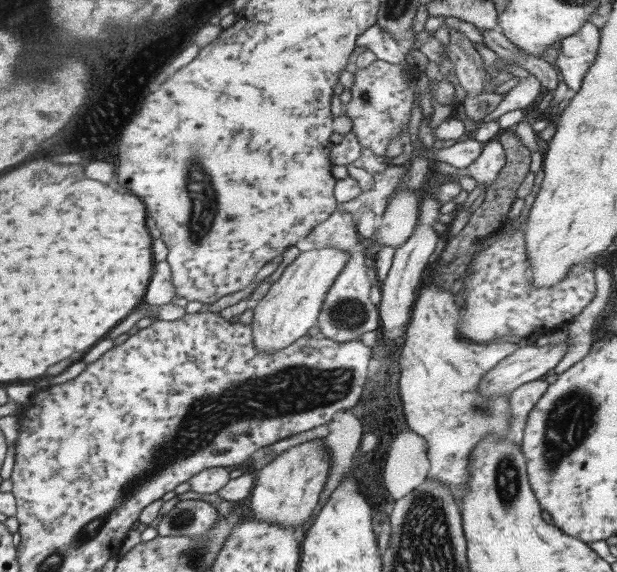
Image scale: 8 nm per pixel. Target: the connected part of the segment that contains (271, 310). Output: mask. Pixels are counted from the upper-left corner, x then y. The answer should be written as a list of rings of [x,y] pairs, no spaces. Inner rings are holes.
[[[332,247],[300,252],[253,310],[254,320],[251,329],[255,349],[276,352],[308,335],[308,330],[317,325],[324,299],[332,289],[336,278],[342,274],[348,260],[350,260],[350,253]]]

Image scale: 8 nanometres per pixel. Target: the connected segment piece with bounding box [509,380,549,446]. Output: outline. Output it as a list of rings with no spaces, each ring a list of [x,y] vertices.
[[[534,380],[516,388],[509,394],[509,407],[512,412],[512,436],[509,438],[518,442],[519,446],[522,444],[529,412],[534,408],[539,398],[546,393],[548,386],[546,381]]]

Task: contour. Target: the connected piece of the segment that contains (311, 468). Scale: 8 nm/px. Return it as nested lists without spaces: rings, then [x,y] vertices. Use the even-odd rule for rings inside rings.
[[[324,438],[312,439],[299,445],[296,445],[284,453],[281,453],[262,469],[257,471],[256,484],[251,490],[252,498],[250,498],[250,510],[252,516],[258,518],[258,521],[266,521],[266,523],[278,523],[284,529],[288,527],[298,527],[300,524],[309,523],[315,514],[315,511],[321,505],[323,488],[327,483],[330,474],[330,456],[325,452]]]

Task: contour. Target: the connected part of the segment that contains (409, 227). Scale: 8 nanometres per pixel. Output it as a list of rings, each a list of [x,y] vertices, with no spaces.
[[[402,190],[386,207],[384,215],[378,217],[379,227],[375,234],[378,246],[387,246],[398,249],[412,236],[419,219],[420,193],[417,191]]]

